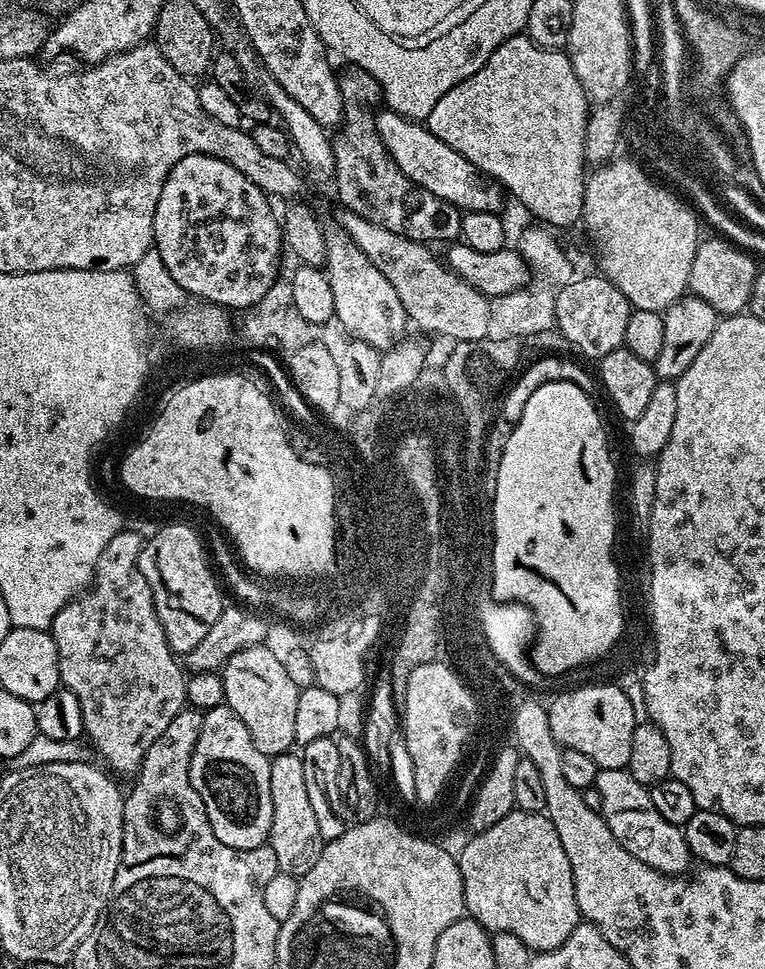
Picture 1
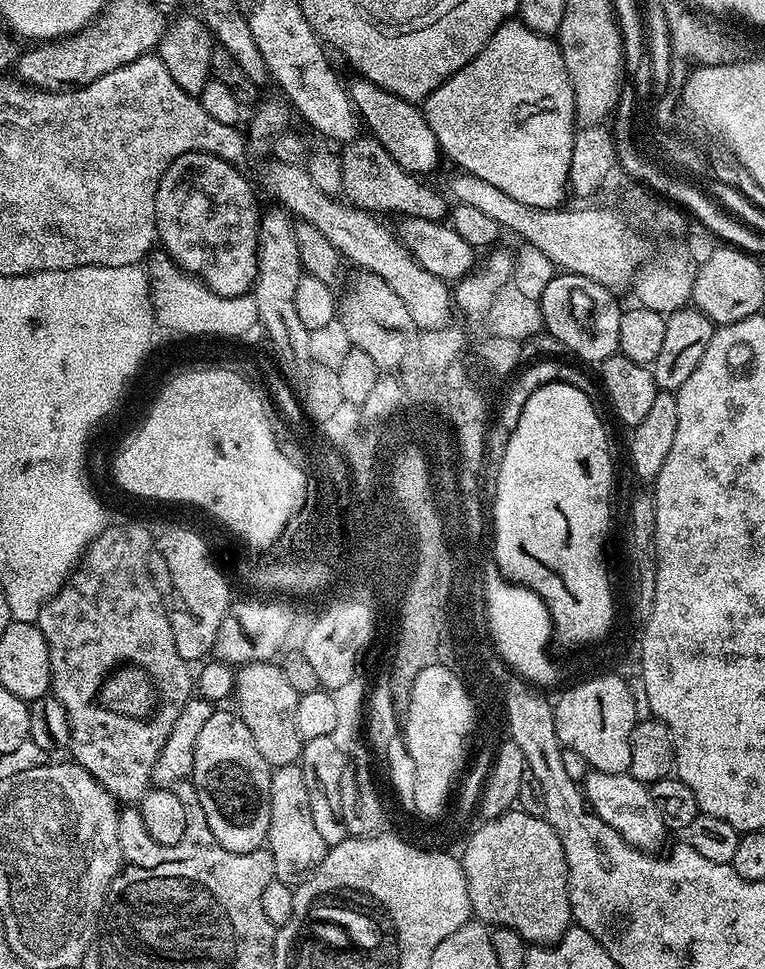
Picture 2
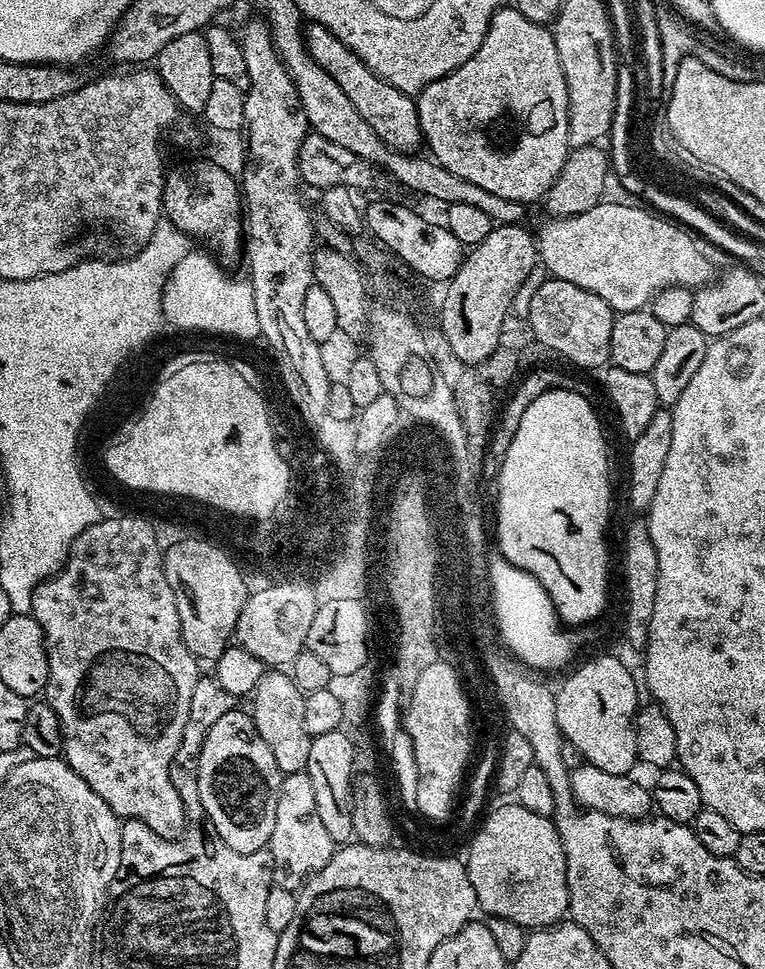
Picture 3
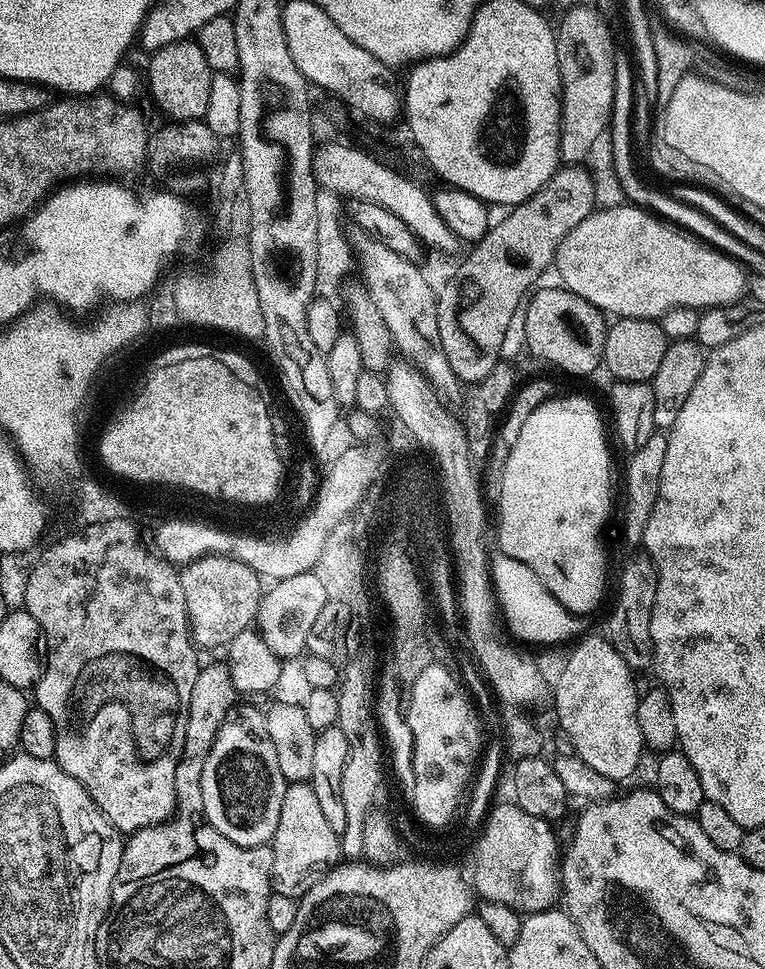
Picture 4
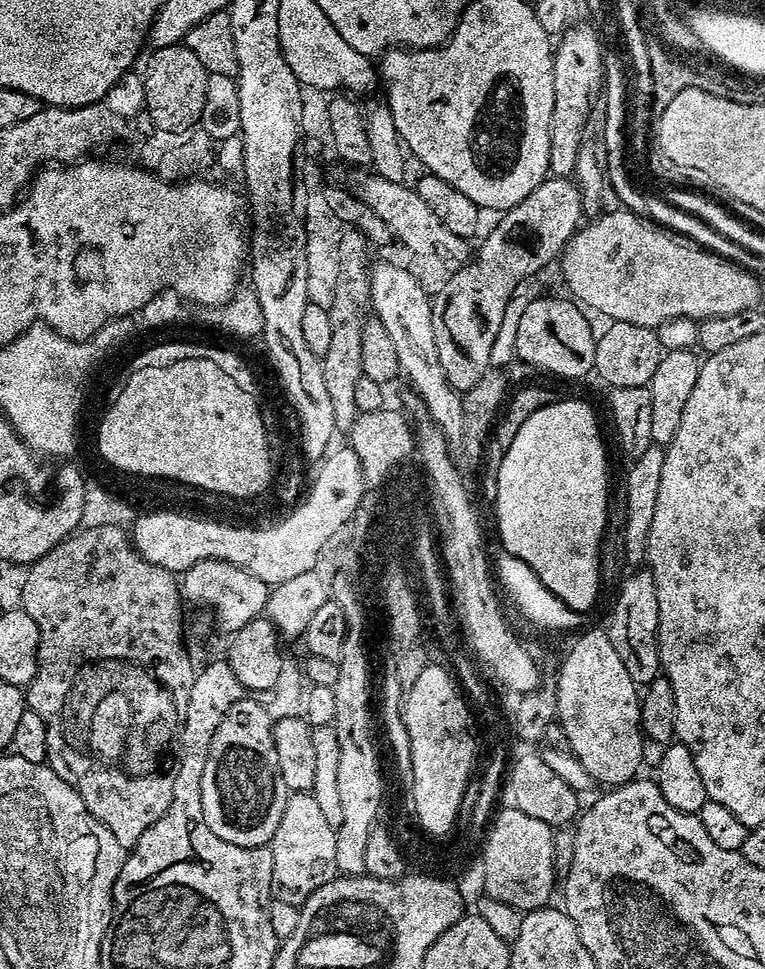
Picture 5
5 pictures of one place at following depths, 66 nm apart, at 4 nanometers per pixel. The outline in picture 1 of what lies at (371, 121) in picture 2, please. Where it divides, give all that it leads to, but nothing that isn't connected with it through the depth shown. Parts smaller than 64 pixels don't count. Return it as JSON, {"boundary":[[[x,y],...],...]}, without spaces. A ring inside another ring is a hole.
{"boundary":[[[380,110],[376,112],[376,129],[386,146],[388,157],[406,178],[410,178],[410,182],[430,190],[430,194],[450,202],[464,212],[500,212],[503,209],[505,189],[484,173],[478,172],[466,157],[458,154],[458,150],[446,146],[446,142],[442,142],[442,138],[438,138],[423,123],[408,120],[391,110]]]}

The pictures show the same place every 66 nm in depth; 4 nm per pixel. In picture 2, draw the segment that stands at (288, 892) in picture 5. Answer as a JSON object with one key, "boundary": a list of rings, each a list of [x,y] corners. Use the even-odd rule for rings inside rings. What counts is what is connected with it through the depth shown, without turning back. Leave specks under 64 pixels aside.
{"boundary":[[[299,763],[272,769],[270,826],[266,847],[274,858],[275,879],[290,885],[295,885],[315,870],[328,853],[330,845],[314,827],[314,814],[310,810],[310,790],[306,787],[306,774]]]}

